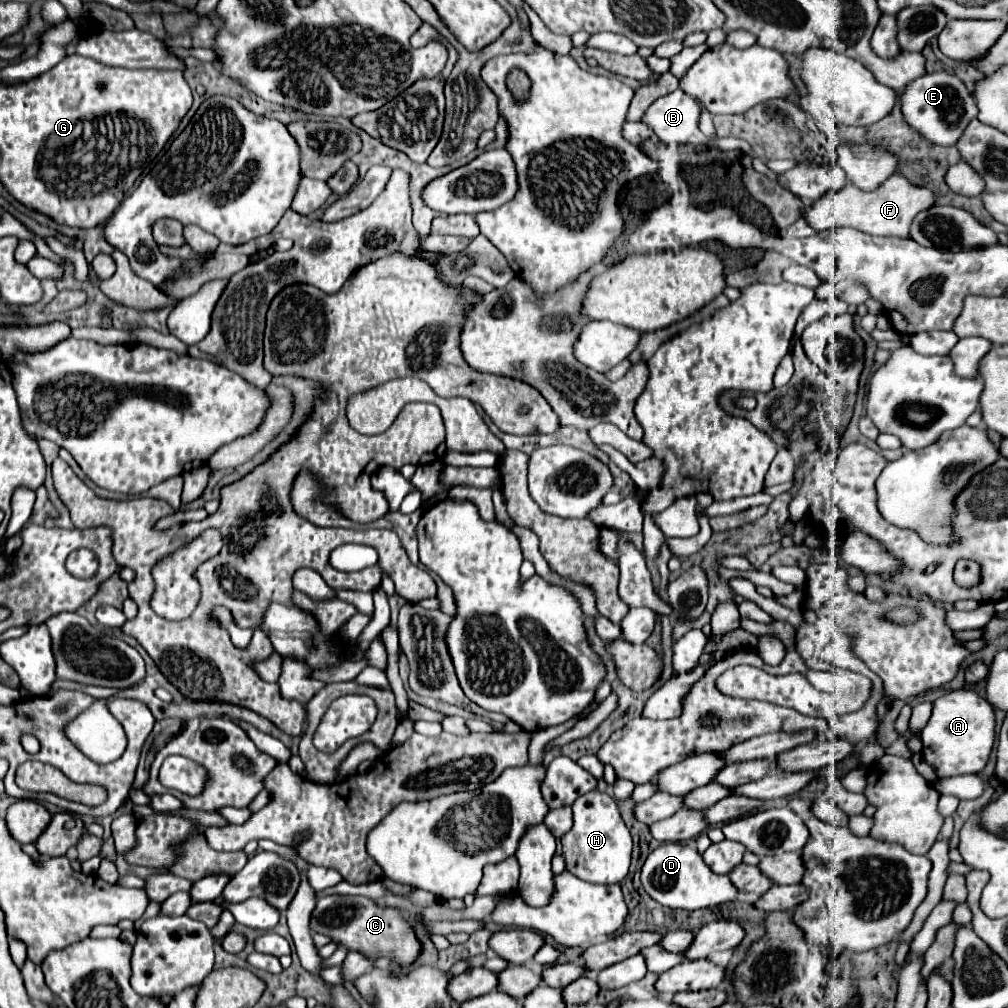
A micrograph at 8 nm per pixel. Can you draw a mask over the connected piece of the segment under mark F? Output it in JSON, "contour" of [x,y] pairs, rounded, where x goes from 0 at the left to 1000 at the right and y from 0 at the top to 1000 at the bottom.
{"contour":[[[893,174],[881,176],[871,188],[855,189],[847,184],[839,184],[833,189],[823,189],[812,199],[796,207],[796,215],[810,229],[819,229],[827,225],[845,225],[861,233],[873,235],[901,235],[901,225],[907,213],[919,205],[925,205],[927,195],[917,186],[907,186]]]}

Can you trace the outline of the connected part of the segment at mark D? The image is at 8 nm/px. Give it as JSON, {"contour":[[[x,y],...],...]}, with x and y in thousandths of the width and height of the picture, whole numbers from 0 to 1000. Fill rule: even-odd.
{"contour":[[[657,836],[653,842],[649,842],[637,860],[635,872],[641,886],[649,894],[667,902],[688,904],[688,902],[708,900],[720,894],[728,894],[732,886],[720,868],[710,868],[696,854],[696,848],[688,840],[677,836]]]}

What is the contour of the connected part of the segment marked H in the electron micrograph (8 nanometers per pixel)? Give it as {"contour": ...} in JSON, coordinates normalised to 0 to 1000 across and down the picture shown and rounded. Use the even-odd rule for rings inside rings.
{"contour":[[[585,785],[567,799],[569,820],[556,832],[562,862],[585,876],[615,876],[623,868],[627,830],[615,813],[611,795],[601,787]]]}

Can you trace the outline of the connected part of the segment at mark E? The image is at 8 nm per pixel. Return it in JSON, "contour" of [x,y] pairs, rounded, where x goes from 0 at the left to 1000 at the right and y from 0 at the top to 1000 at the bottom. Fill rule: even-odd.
{"contour":[[[937,70],[919,72],[909,78],[909,82],[901,84],[893,94],[893,106],[897,120],[907,130],[911,130],[919,140],[935,146],[946,146],[956,134],[960,122],[970,114],[970,106],[962,88],[948,74],[940,74]]]}

